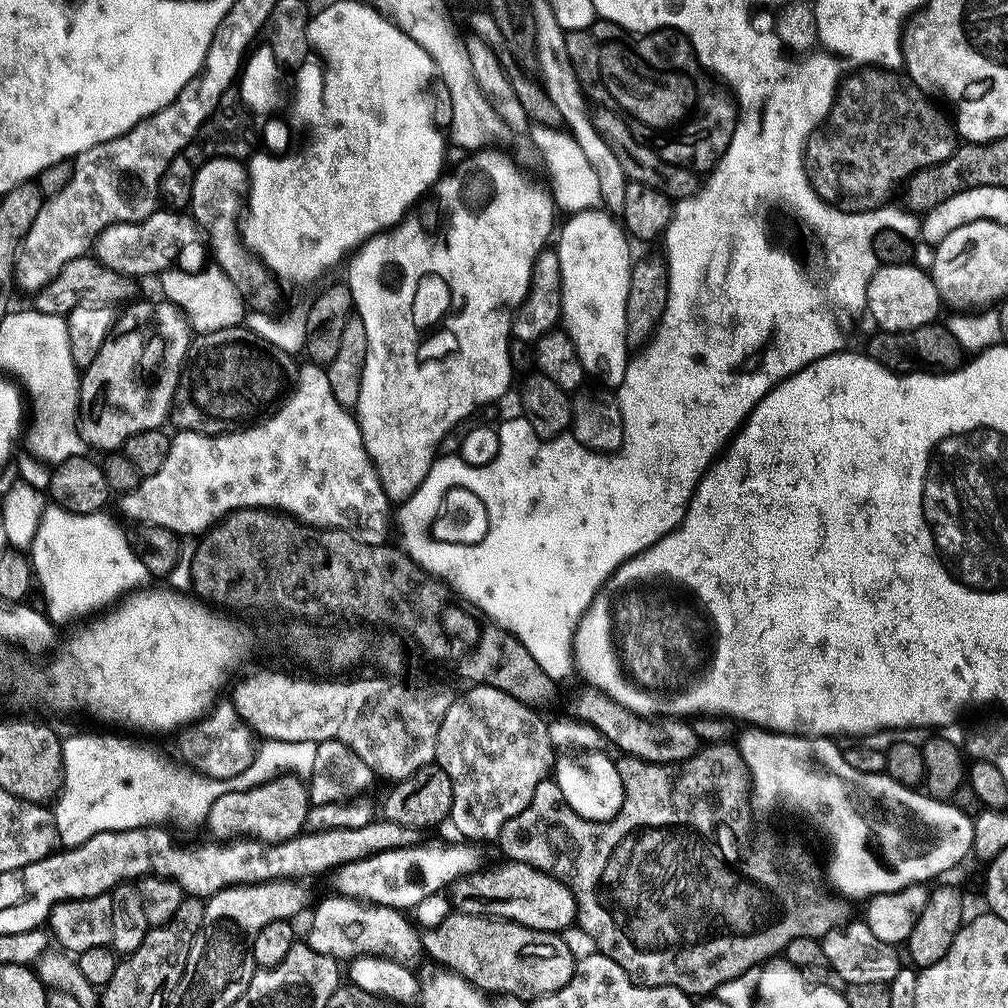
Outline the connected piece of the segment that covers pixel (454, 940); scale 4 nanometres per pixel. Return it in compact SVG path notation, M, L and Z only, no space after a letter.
M453 910L436 928L425 928L422 932L422 944L432 960L437 960L443 969L451 970L468 980L484 994L494 992L497 997L514 995L531 1002L538 996L562 990L566 982L576 973L577 960L570 954L563 935L555 932L543 932L515 924L513 920L497 920L490 916L468 916L465 912Z

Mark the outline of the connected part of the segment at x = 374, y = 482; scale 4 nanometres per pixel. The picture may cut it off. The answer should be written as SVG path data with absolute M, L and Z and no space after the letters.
M304 362L299 365L299 370L300 379L295 388L263 422L238 432L225 432L222 436L177 431L172 436L170 454L166 454L166 462L162 462L161 468L143 477L133 492L119 497L121 510L130 519L141 520L141 525L167 528L181 537L195 537L239 508L270 508L318 528L349 532L367 544L385 543L389 539L388 524L390 528L394 520L394 508L372 459L368 457L355 415L334 398L330 378L321 365Z

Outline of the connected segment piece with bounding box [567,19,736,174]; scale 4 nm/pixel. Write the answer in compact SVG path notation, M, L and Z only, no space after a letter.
M597 19L588 28L567 33L567 37L570 62L578 74L578 82L584 87L585 96L593 105L600 104L596 106L603 111L622 117L626 126L630 126L634 138L653 148L666 162L685 165L697 174L719 165L734 134L736 106L697 62L692 47L683 36L668 30L633 34L609 20Z

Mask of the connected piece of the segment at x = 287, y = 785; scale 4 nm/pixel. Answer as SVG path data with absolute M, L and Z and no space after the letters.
M277 774L253 788L222 794L210 806L206 825L216 838L255 838L265 842L288 840L305 831L309 807L307 783L296 774Z

